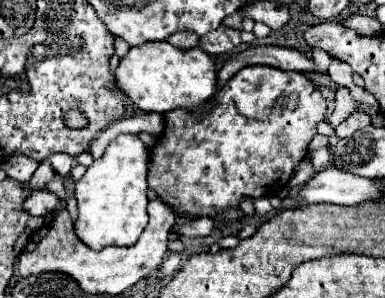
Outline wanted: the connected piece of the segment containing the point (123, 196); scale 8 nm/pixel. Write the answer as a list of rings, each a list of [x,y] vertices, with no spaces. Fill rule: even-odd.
[[[119,135],[109,143],[105,155],[93,161],[77,181],[75,197],[79,203],[79,219],[75,223],[75,233],[85,245],[103,249],[107,245],[129,247],[137,243],[149,221],[149,157],[149,149],[139,135]]]

